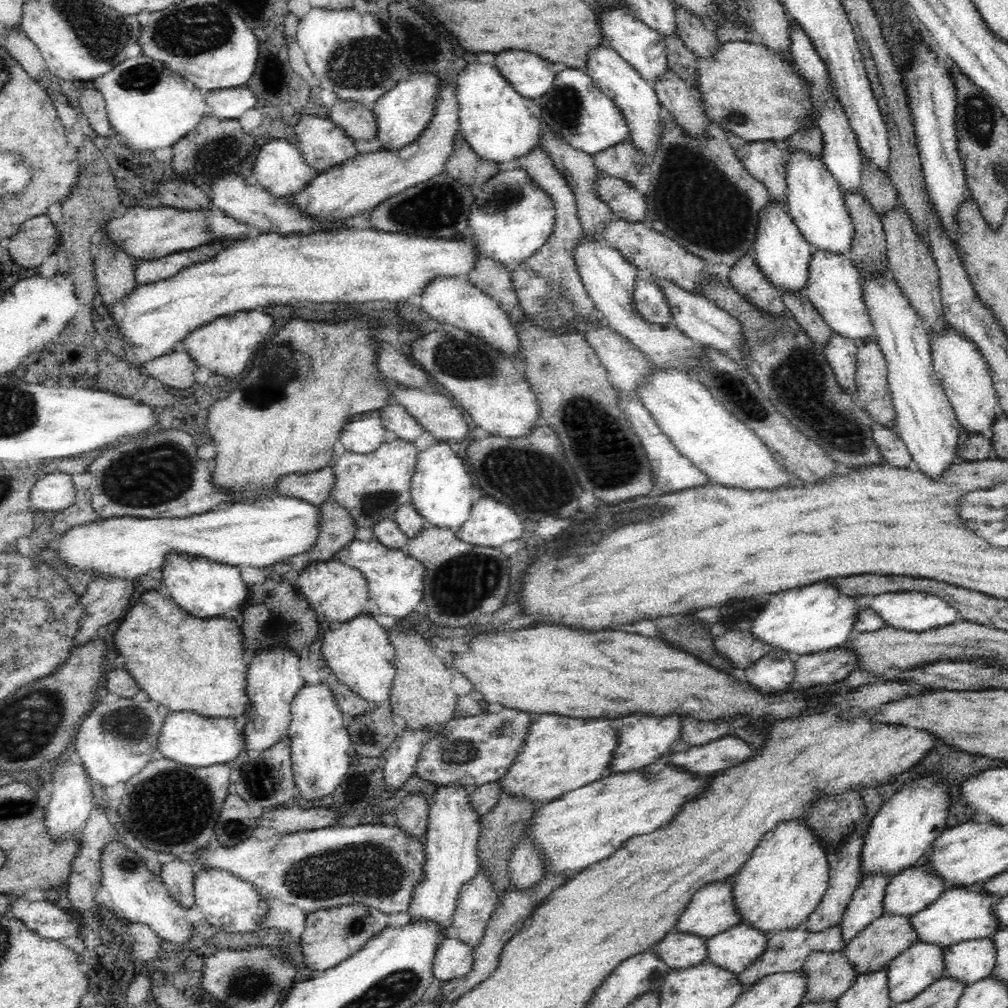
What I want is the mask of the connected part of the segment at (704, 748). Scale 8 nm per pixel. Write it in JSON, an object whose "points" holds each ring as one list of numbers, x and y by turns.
{"points":[[722,736,714,742,686,747,663,754,658,760,670,762,672,765,682,766,684,769,694,770,694,773,710,775,722,772,748,760,754,760,757,752,751,744,734,736]]}

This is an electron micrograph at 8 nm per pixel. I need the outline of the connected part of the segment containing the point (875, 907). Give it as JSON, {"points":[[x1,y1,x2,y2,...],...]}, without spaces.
{"points":[[880,868,876,872,866,872,853,893,852,901,846,907,840,920,845,942,850,942,866,924,876,920,883,913,886,890,892,874]]}

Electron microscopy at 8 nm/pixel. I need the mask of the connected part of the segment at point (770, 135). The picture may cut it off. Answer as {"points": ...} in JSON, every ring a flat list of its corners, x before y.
{"points":[[746,40,726,41,707,56,698,56,695,90,699,106,717,129,728,130,747,143,756,140,784,142,798,130,800,120,813,112,806,83,790,65,763,44]]}

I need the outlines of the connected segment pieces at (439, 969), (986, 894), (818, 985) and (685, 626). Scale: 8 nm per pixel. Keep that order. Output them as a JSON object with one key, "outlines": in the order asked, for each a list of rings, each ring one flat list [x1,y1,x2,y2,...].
{"outlines":[[[446,936,437,946,433,960,436,983,464,976,474,964,473,947,459,938]],[[976,884,954,885,948,887,940,894,936,901,932,901,926,908,914,913,912,917,913,927,917,929,919,940,926,940,932,944,941,944,947,947,956,944,960,940,972,940,975,937,993,937,994,933,1001,928,997,919,996,907,1002,897,990,893,985,886]],[[842,949,832,952,816,950,803,964,808,972,808,988,803,1002,812,1000,837,1000,857,977,857,969]],[[678,614,672,616,672,620,668,616,656,616,652,622,660,628,664,640,670,642,674,649,688,653,716,671,727,675,734,672,736,666,717,648,716,636,710,634,710,625,694,618,694,614]]]}

